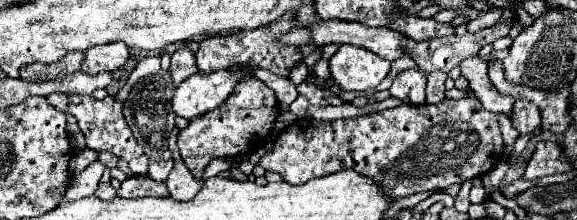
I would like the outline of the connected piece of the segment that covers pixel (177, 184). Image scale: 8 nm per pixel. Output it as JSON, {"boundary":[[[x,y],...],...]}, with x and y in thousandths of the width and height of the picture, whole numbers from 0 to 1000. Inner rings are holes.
{"boundary":[[[302,582],[289,627],[291,677],[298,691],[303,741],[291,818],[288,818],[288,845],[291,845],[291,873],[302,909],[333,909],[343,882],[343,864],[350,855],[350,827],[336,818],[336,800],[319,755],[307,668],[310,605],[312,595]]]}

